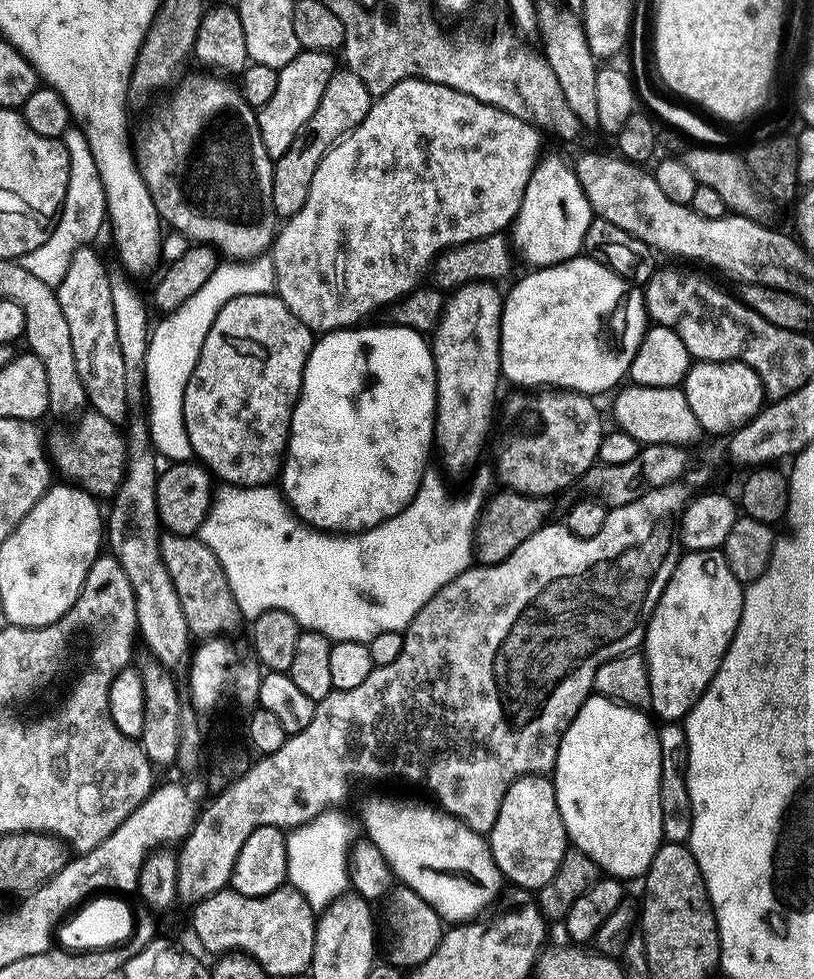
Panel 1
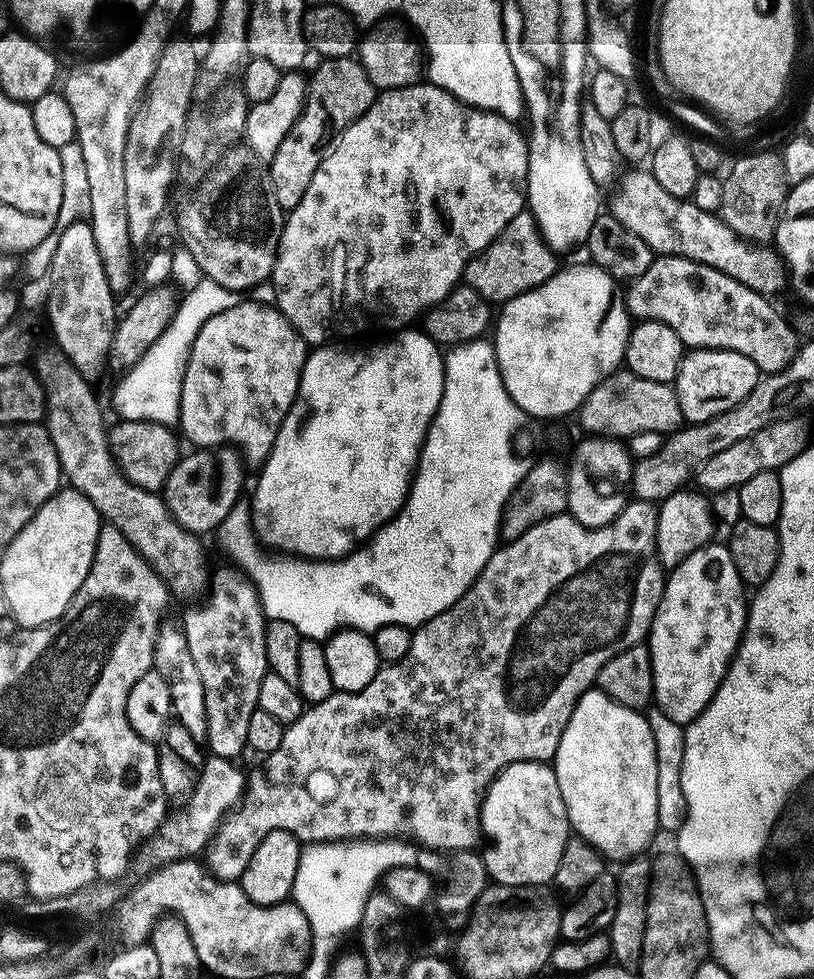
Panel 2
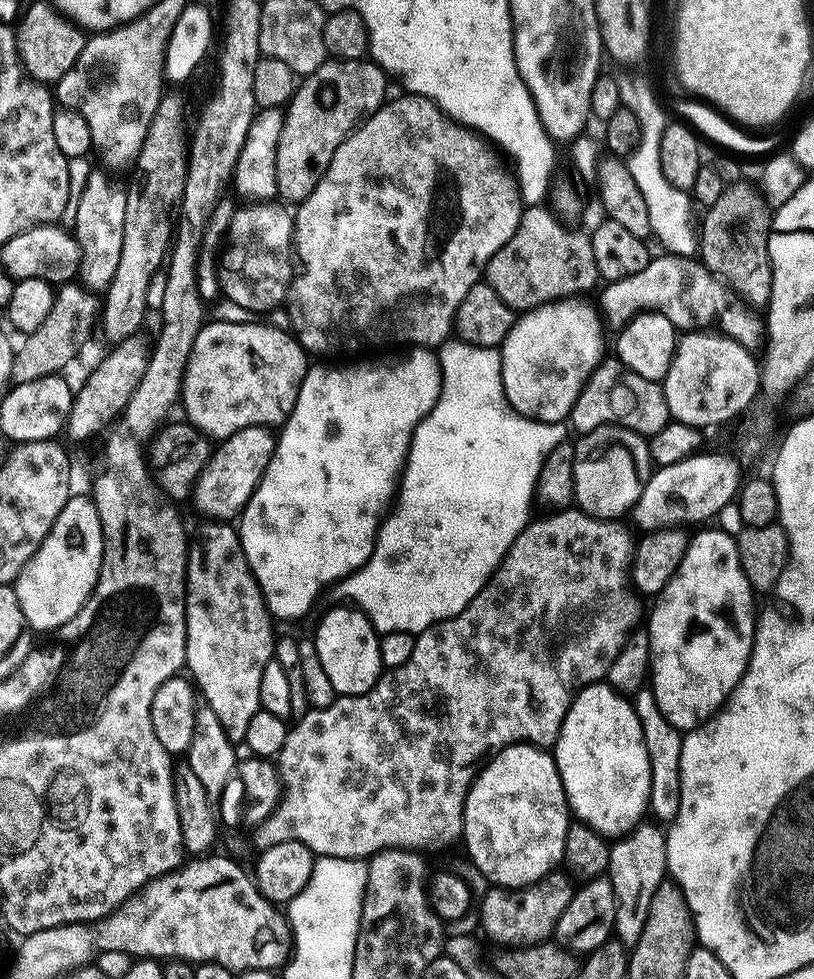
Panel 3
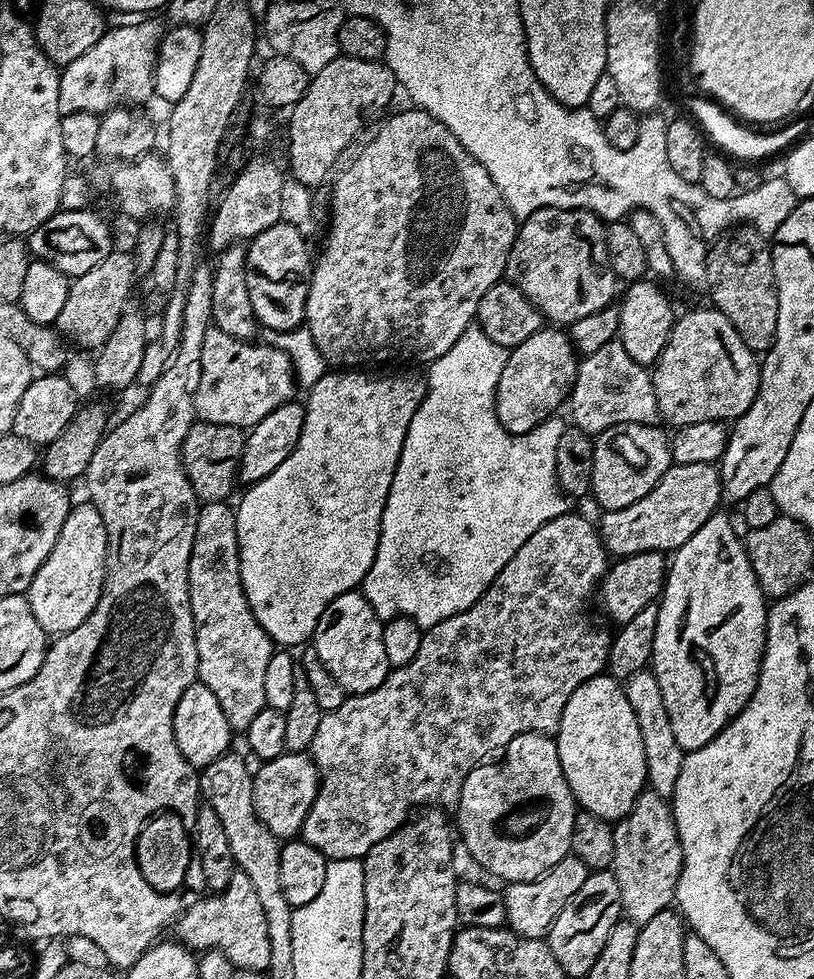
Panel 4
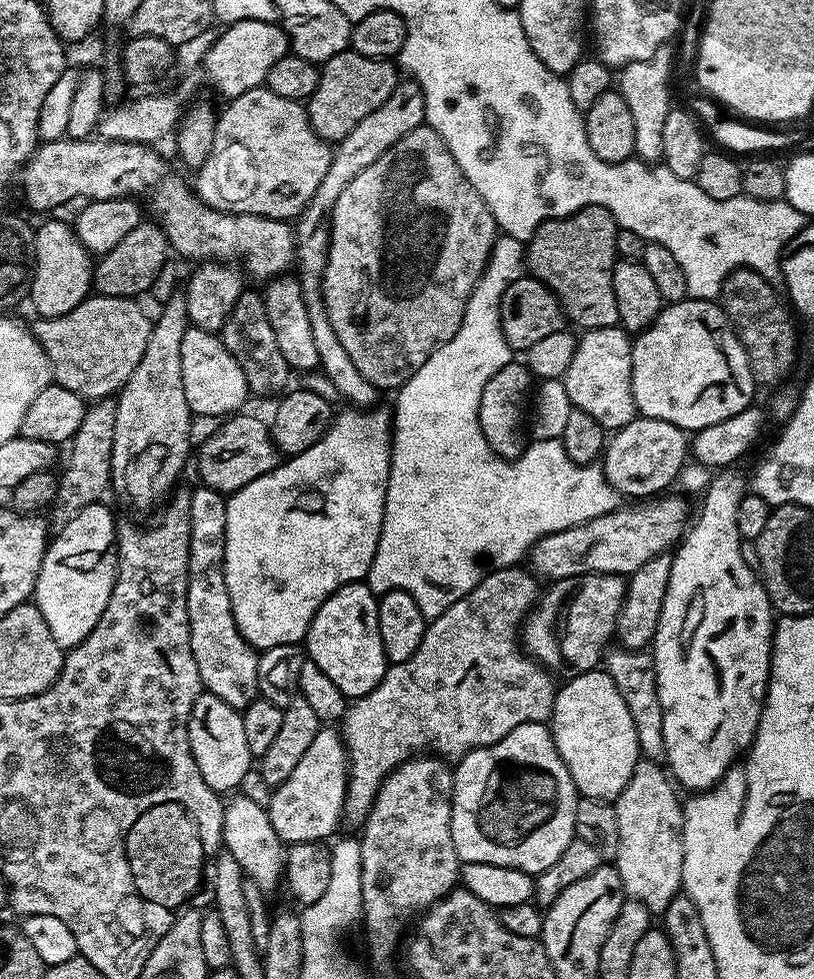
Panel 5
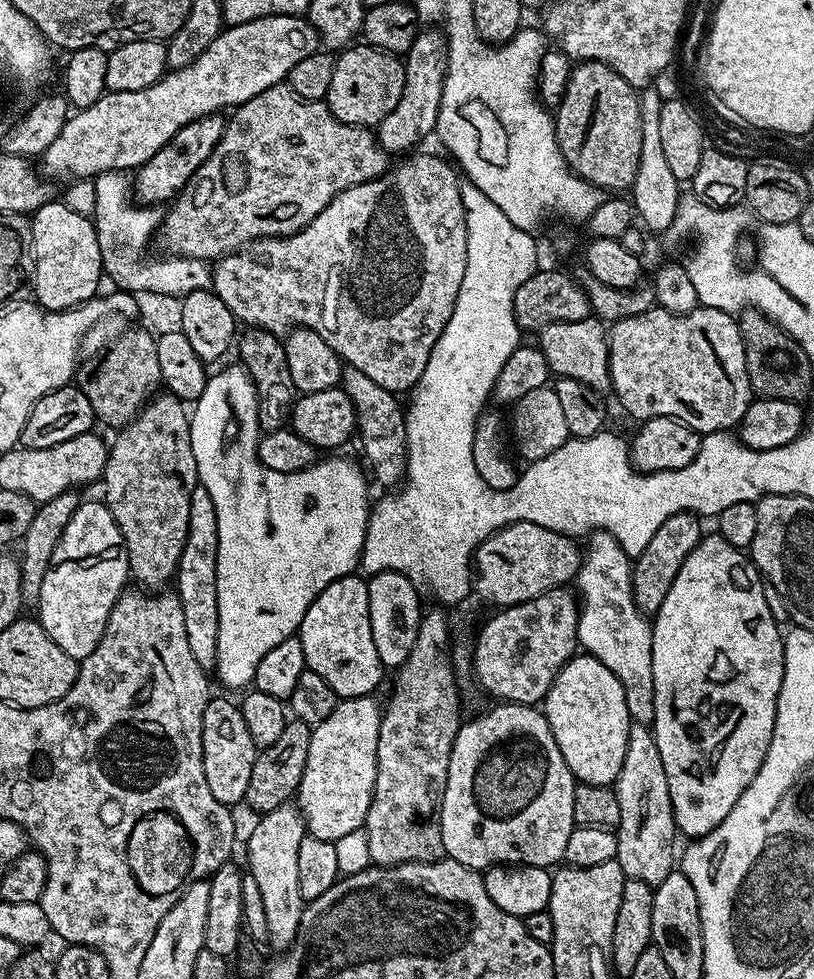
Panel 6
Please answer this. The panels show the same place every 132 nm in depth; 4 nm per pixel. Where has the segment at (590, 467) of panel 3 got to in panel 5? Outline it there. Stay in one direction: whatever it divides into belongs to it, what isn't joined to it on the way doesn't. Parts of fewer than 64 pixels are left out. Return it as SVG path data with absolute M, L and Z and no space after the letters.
M640 416L611 433L604 449L602 467L610 486L614 486L621 497L656 498L667 493L671 484L677 483L689 456L690 440L683 428Z

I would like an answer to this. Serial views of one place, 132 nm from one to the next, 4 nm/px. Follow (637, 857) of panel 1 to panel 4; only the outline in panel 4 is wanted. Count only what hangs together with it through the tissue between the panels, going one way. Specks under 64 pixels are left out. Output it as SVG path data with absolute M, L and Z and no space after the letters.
M601 674L578 686L578 690L570 694L570 702L566 702L560 730L555 733L554 739L564 777L577 805L583 811L609 822L623 820L641 792L645 791L648 771L642 734L638 730L634 710L630 710L630 702L626 698L621 681L614 680L607 674Z

